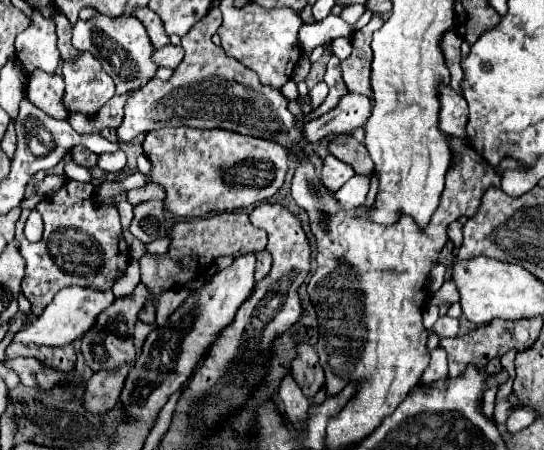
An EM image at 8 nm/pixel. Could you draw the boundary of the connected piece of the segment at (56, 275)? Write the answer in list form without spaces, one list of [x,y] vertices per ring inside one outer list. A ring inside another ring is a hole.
[[[66,180],[66,184],[58,192],[40,200],[36,204],[36,210],[42,214],[42,220],[44,220],[44,236],[40,242],[30,244],[24,238],[24,222],[30,214],[28,208],[22,210],[22,216],[16,224],[16,240],[20,246],[20,254],[26,260],[26,276],[22,282],[22,292],[32,302],[32,314],[38,316],[52,302],[54,294],[66,286],[86,286],[86,288],[96,288],[96,290],[112,288],[114,280],[128,266],[128,246],[126,246],[124,236],[122,236],[122,226],[120,226],[118,210],[114,210],[114,202],[102,202],[100,204],[94,198],[94,186],[92,184]]]

